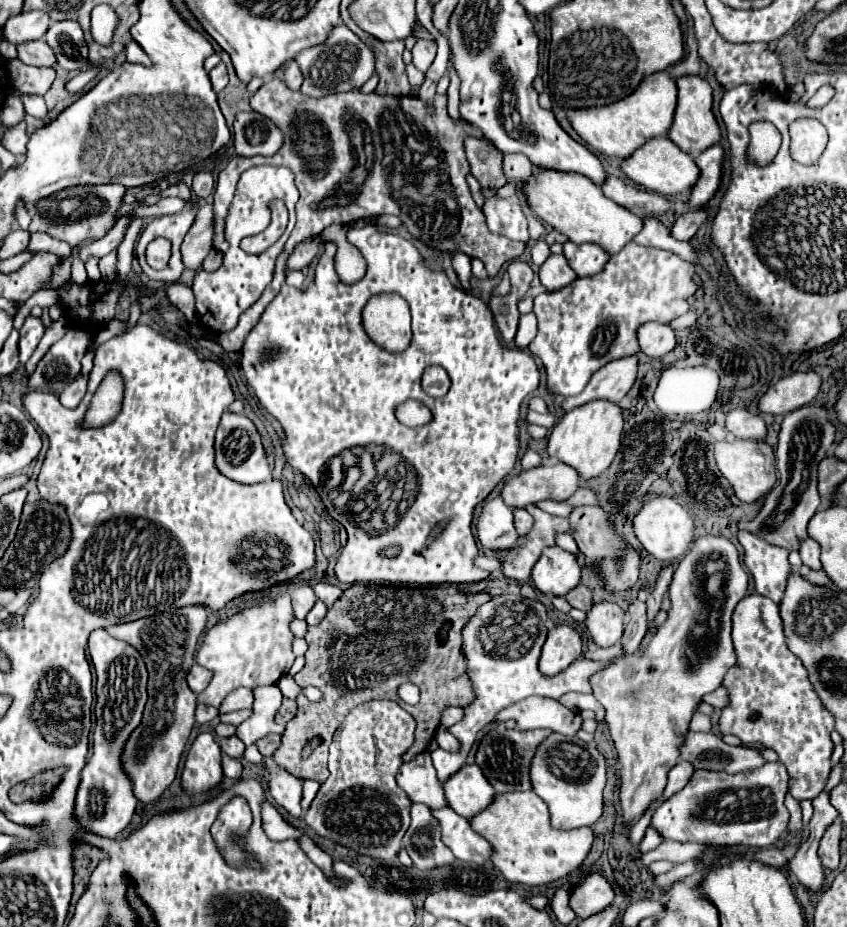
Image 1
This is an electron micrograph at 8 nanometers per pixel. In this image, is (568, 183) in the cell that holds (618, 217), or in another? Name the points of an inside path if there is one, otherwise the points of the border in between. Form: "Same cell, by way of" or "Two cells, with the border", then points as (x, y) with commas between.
Same cell, by way of (593, 199)

